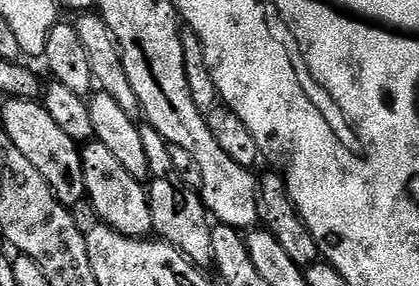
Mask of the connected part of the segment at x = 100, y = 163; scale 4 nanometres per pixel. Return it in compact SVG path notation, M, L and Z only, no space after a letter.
M94 140L82 149L83 172L85 173L85 192L94 206L100 221L128 238L148 239L154 233L151 220L149 191L143 182L131 176L123 164L115 158L111 149Z

